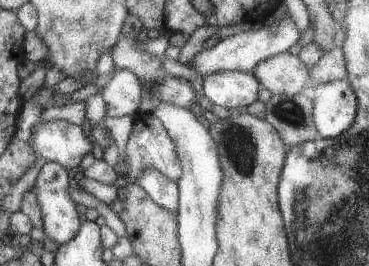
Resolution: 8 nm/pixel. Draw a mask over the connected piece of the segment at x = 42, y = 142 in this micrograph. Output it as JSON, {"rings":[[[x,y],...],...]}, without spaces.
{"rings":[[[49,120],[36,123],[32,127],[30,144],[38,158],[44,158],[46,161],[58,162],[64,168],[79,167],[80,162],[87,154],[92,154],[95,147],[93,136],[84,134],[82,126],[66,122],[64,120]]]}

